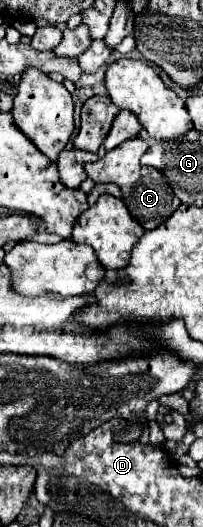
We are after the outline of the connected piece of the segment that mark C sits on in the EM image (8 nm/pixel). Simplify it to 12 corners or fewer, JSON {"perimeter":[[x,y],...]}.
{"perimeter":[[128,140],[84,166],[98,184],[122,188],[132,218],[154,230],[180,200],[156,168],[148,144]]}

